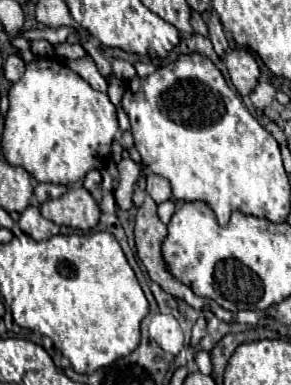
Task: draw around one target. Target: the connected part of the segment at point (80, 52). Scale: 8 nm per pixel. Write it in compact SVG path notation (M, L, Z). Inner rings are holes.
M63 42L63 44L55 44L53 50L55 50L57 56L63 56L63 58L83 58L85 56L85 50L83 50L81 44Z

